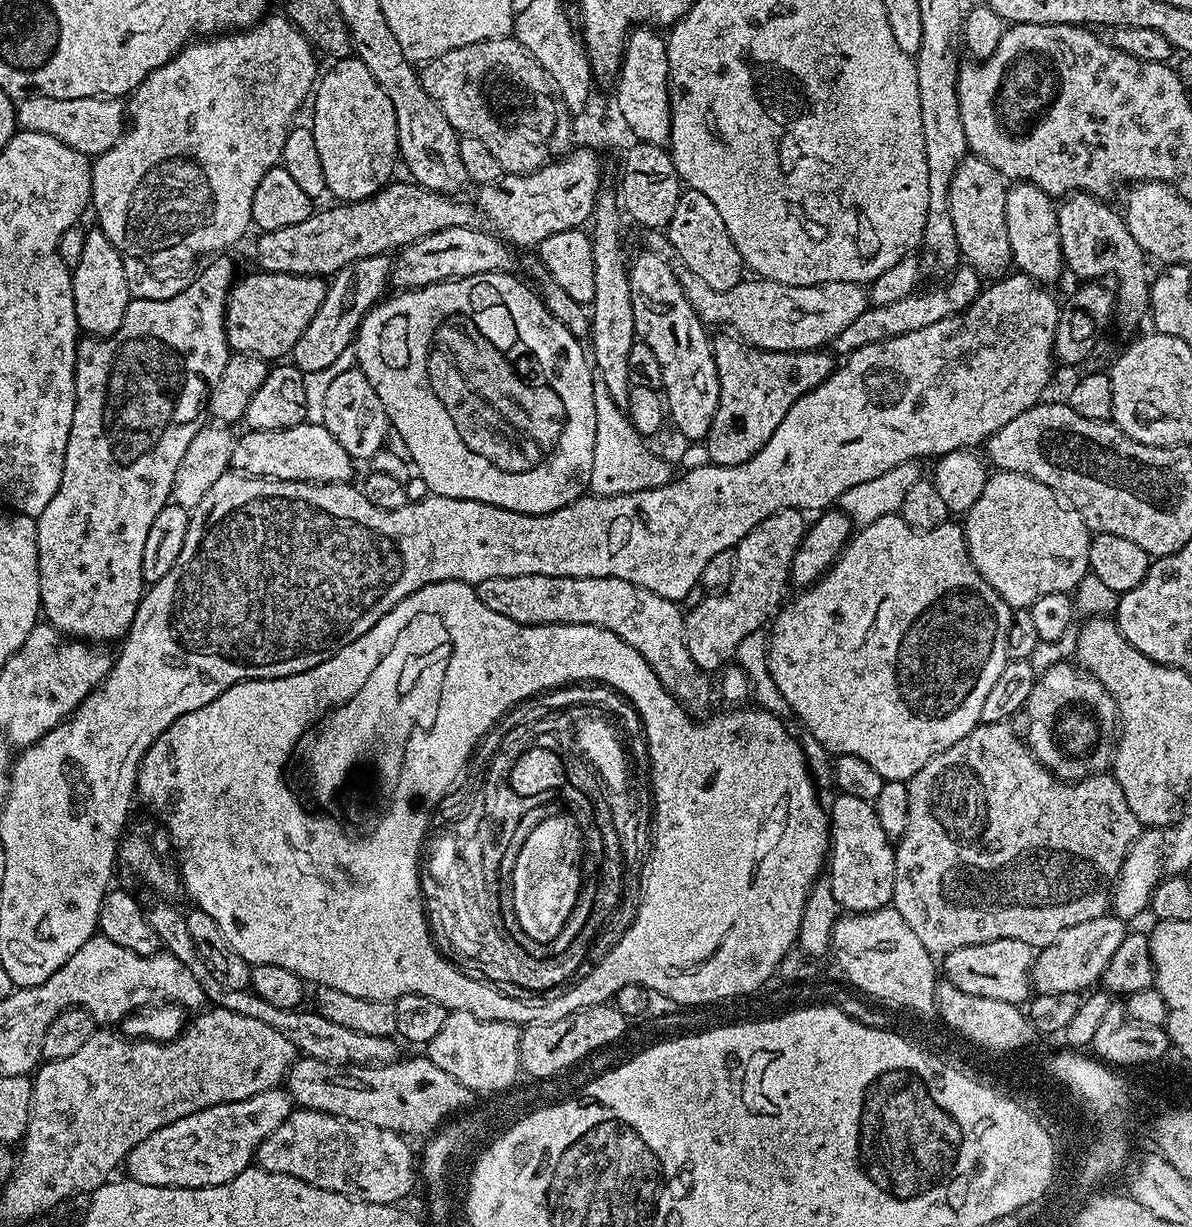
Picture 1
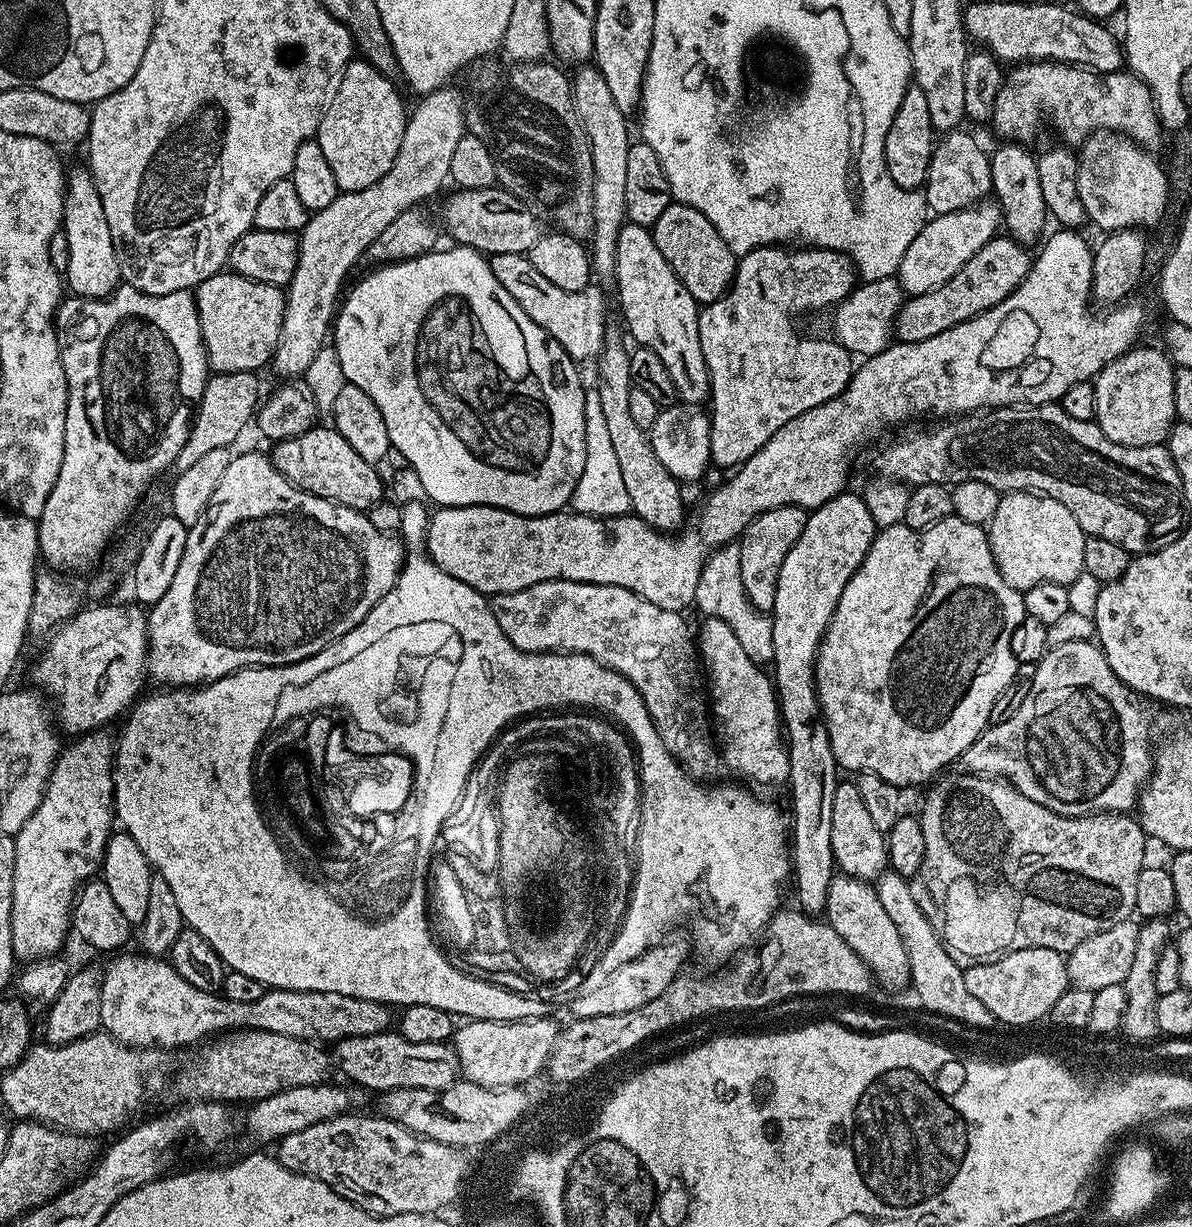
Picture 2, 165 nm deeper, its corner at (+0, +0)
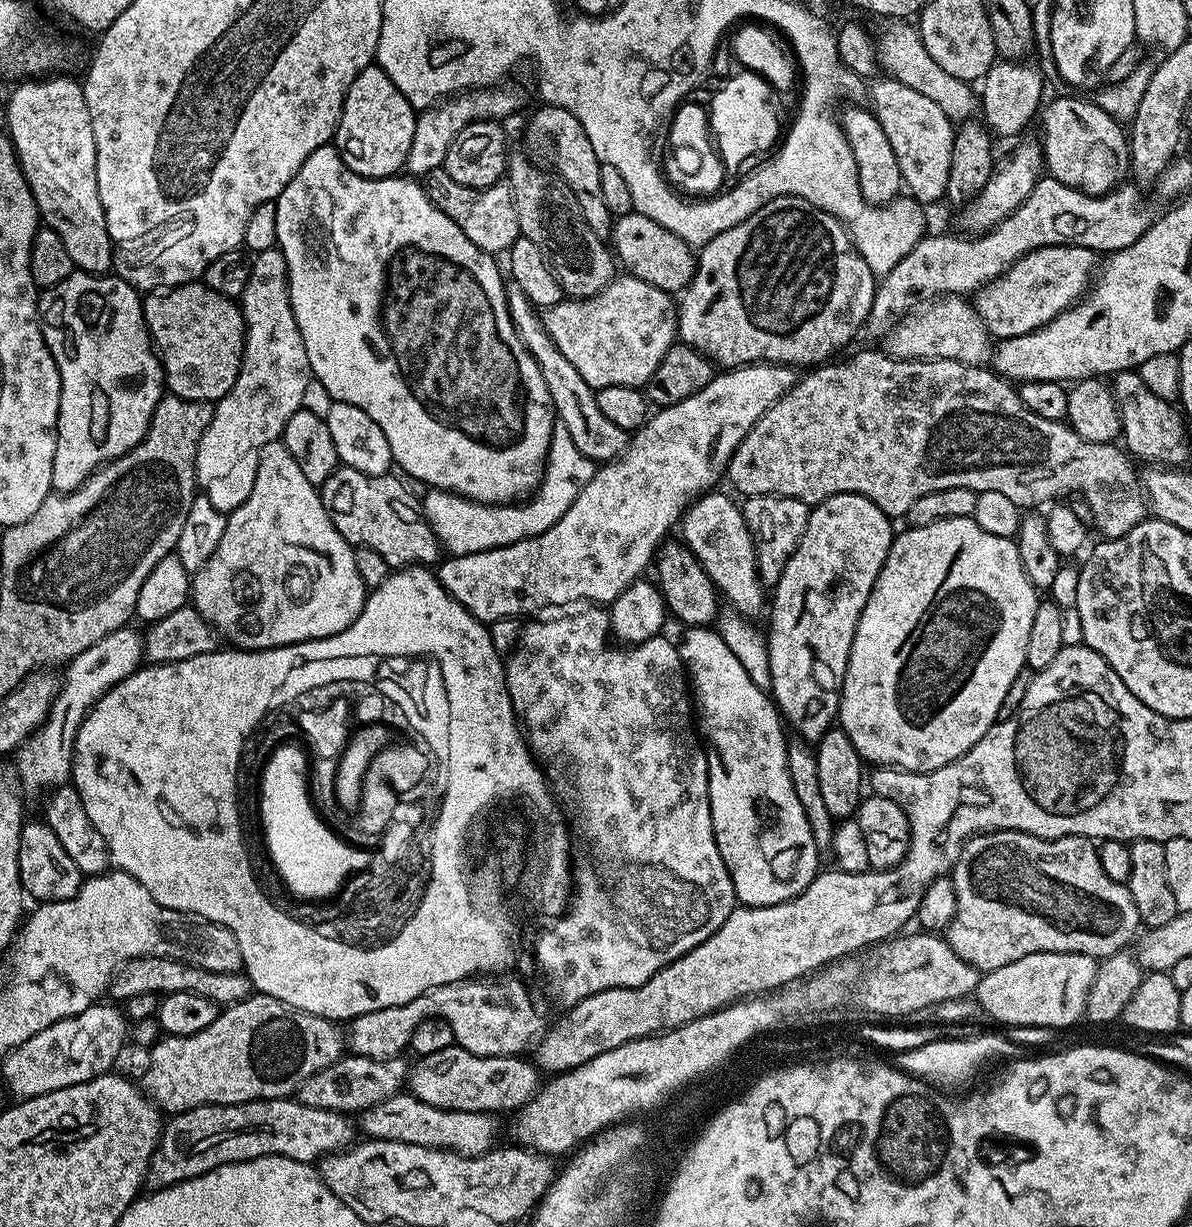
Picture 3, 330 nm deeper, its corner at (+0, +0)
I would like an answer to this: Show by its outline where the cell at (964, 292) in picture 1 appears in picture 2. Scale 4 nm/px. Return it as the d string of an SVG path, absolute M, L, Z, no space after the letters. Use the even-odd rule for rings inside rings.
M997 235L995 239L986 242L944 285L932 292L905 299L900 311L896 313L895 339L913 344L934 334L942 334L942 330L950 330L955 324L975 320L984 314L980 312L995 304L996 307L1003 305L1008 295L1027 278L1030 267L1030 256L1024 253L1027 251L1015 239L1003 235Z

